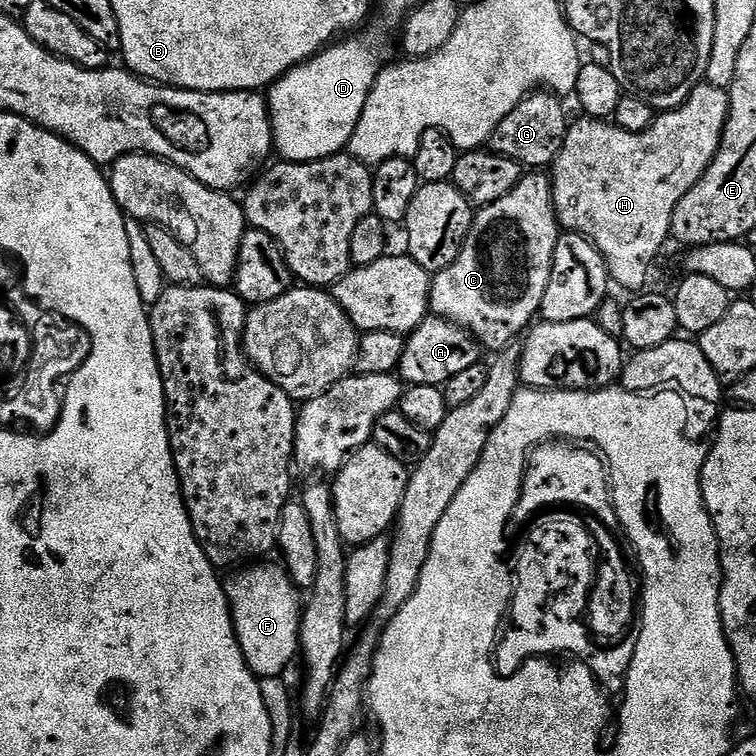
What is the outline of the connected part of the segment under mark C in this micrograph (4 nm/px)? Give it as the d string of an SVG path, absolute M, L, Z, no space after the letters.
M544 174L521 175L518 186L514 186L506 198L498 198L498 202L487 204L473 215L468 237L464 240L458 258L454 258L446 270L431 277L432 289L428 295L431 315L440 316L466 329L481 349L505 348L537 319L542 294L546 294L546 286L550 282L554 246L561 234L562 229L556 222L556 211L552 205L549 177Z

